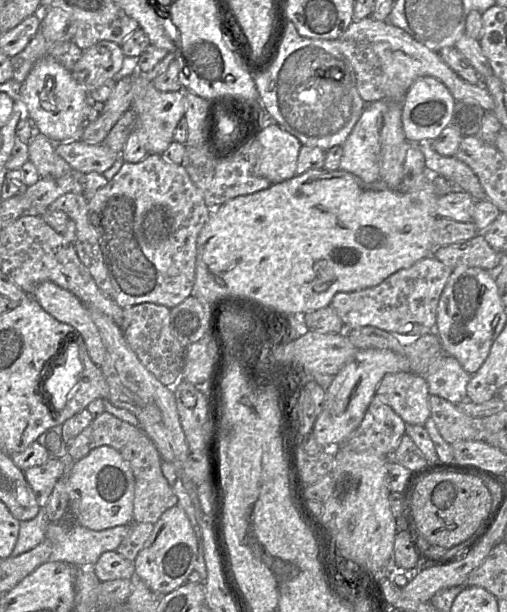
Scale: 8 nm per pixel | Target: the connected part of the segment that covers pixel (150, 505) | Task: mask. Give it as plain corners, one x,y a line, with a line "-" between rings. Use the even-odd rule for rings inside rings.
143,431
133,436
120,453
129,463
135,480
133,521
154,524
166,510
177,505
178,502
172,486
161,471
162,459
153,442

